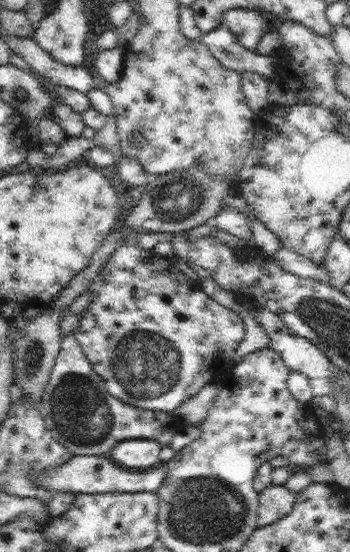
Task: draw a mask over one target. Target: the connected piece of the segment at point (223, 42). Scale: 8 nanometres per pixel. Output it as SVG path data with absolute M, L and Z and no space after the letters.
M224 25L202 34L200 40L225 68L240 73L253 71L270 79L278 73L276 57L246 49L234 33Z

